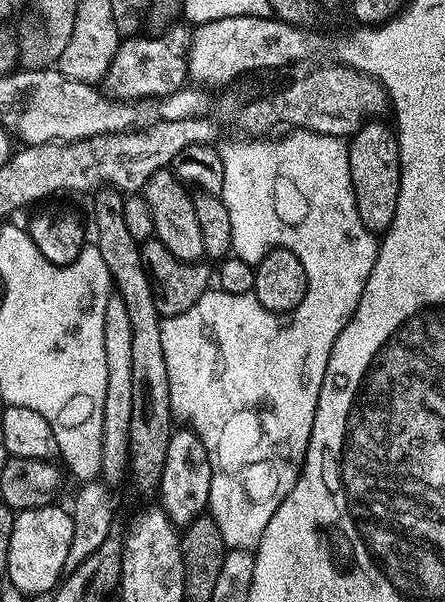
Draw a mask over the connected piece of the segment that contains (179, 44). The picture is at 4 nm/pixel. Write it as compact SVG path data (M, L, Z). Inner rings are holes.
M174 25L162 35L138 34L122 40L115 61L105 78L106 90L117 99L134 102L133 99L160 100L182 90L189 79L190 28Z

